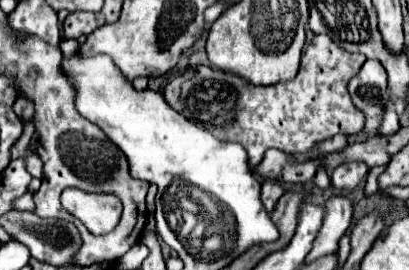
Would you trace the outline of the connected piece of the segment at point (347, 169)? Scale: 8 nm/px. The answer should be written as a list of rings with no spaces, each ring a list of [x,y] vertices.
[[[348,162],[334,168],[330,180],[338,192],[352,192],[368,174],[368,166],[364,162]]]

